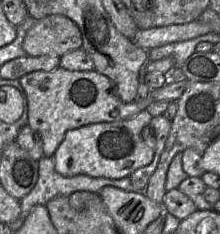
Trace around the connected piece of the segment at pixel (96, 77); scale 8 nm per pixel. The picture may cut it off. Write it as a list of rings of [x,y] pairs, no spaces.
[[[57,67],[52,71],[28,73],[19,81],[27,95],[28,125],[40,134],[45,157],[54,155],[68,130],[94,123],[130,119],[154,101],[177,101],[188,83],[185,76],[178,81],[168,80],[162,87],[152,90],[146,99],[125,103],[117,95],[114,83],[96,70],[72,71]]]

